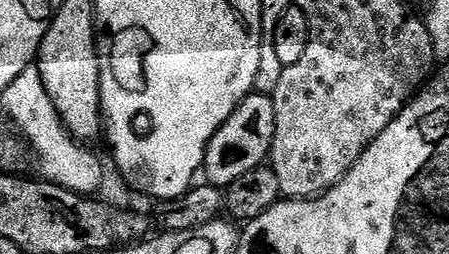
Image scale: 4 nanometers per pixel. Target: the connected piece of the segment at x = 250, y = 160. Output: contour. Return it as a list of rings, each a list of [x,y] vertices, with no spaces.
[[[256,92],[244,98],[235,112],[215,132],[205,153],[203,174],[208,185],[228,188],[239,176],[251,172],[251,168],[262,165],[270,157],[275,136],[275,108],[273,99]]]

